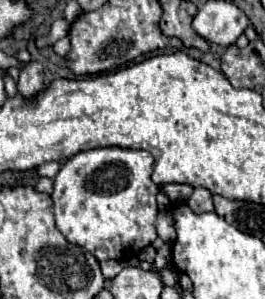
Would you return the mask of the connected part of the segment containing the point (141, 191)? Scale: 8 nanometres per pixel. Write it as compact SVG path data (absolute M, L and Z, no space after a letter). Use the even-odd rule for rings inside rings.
M112 146L74 154L62 164L50 194L58 230L72 246L88 250L98 262L110 258L126 262L158 238L154 228L158 186L150 180L152 170L154 158L144 150Z

